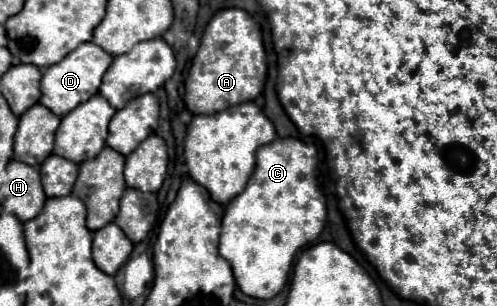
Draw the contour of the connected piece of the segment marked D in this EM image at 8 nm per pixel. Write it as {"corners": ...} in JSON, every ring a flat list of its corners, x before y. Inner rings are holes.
{"corners":[[83,43,75,51,71,51,63,61,51,65,41,81,41,103,51,109,57,117,67,115,73,111,79,103,85,103,89,97,93,97,99,91,103,73,109,69,113,63,113,57,105,53,99,45,95,43]]}

